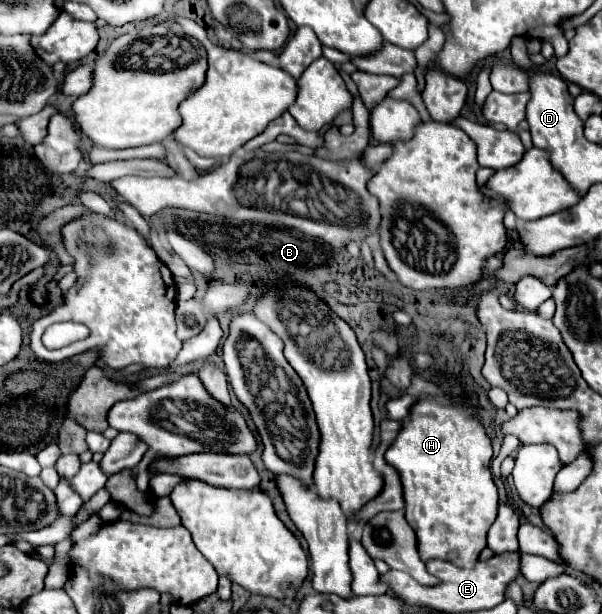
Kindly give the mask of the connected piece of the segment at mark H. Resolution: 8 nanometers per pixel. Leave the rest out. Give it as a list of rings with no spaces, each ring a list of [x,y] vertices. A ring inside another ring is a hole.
[[[447,378],[441,380],[441,388],[445,398],[421,396],[419,402],[411,408],[411,416],[403,424],[391,448],[385,452],[385,460],[391,462],[391,466],[395,466],[401,474],[405,514],[407,522],[417,534],[417,548],[423,562],[439,558],[465,568],[479,560],[481,550],[487,546],[487,530],[497,516],[497,486],[493,484],[489,468],[493,450],[491,440],[479,422],[479,416],[469,406],[463,406],[455,400],[463,396],[463,390],[457,384],[451,384]]]

